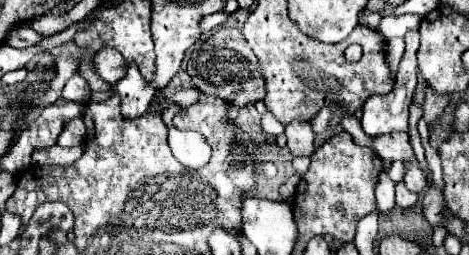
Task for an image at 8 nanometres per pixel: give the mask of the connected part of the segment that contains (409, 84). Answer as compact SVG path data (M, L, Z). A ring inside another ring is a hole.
M411 30L405 34L405 54L399 62L397 84L387 96L371 96L363 106L361 126L369 136L379 136L385 132L407 132L407 116L413 100L413 92L417 86L417 50L419 50L419 30Z

